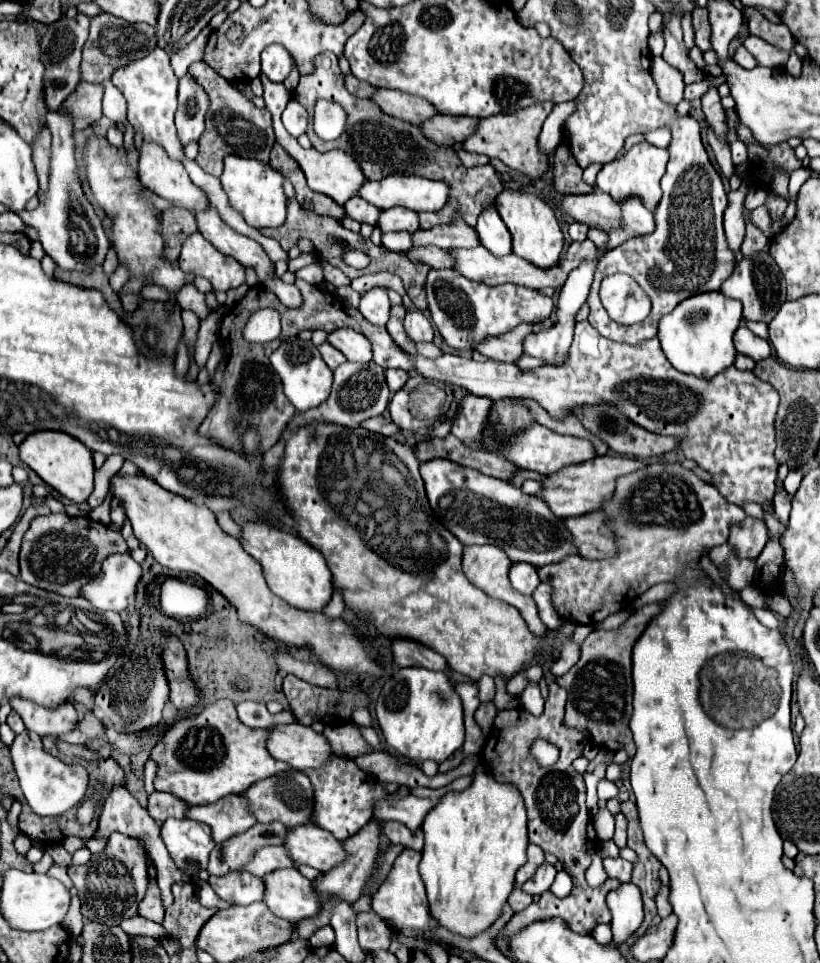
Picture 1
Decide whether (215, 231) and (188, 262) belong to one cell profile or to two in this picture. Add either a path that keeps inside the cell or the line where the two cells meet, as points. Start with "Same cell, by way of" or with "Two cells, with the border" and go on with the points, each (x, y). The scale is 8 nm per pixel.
Two cells, with the border (199, 231), (218, 252), (234, 258), (245, 269)

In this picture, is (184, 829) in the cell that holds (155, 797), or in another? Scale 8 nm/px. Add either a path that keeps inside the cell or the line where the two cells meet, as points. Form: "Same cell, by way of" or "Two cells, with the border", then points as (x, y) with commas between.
Two cells, with the border (161, 825), (168, 818), (184, 819), (187, 817)

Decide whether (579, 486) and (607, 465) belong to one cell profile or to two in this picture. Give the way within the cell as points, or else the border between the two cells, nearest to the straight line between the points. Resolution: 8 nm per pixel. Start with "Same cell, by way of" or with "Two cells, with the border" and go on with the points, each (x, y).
Same cell, by way of (592, 476)

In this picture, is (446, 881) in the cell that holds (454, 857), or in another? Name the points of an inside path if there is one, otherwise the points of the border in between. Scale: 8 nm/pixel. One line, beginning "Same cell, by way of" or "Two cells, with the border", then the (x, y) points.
Same cell, by way of (446, 875)

